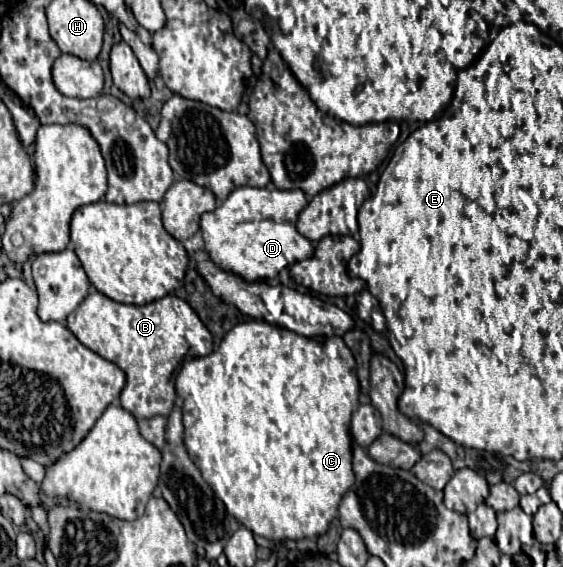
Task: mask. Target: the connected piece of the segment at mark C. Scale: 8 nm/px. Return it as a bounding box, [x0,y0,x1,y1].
[176,320,360,540]

